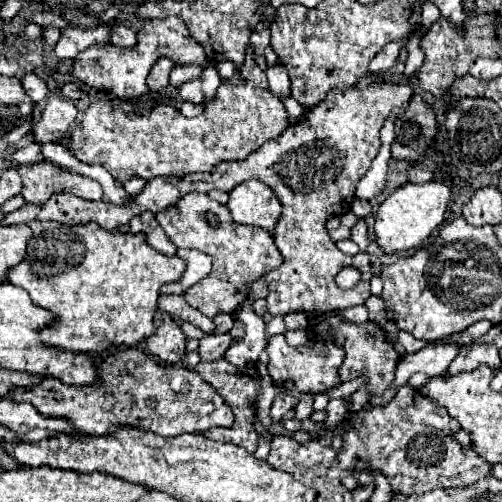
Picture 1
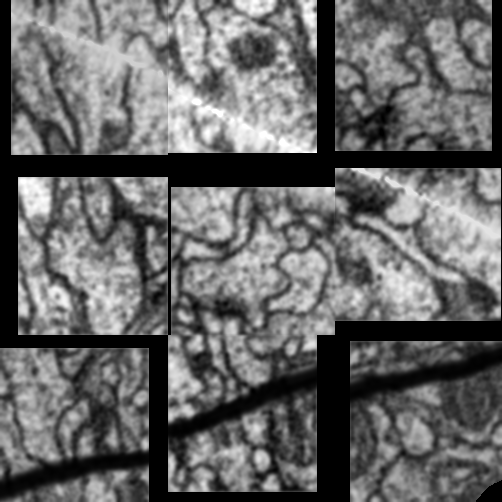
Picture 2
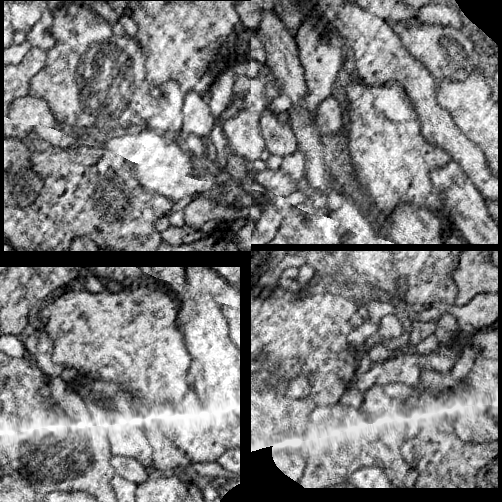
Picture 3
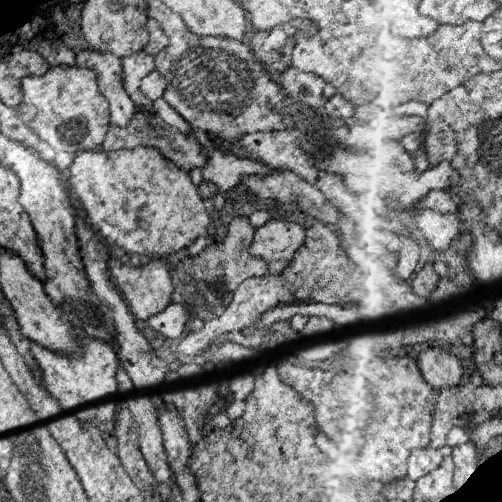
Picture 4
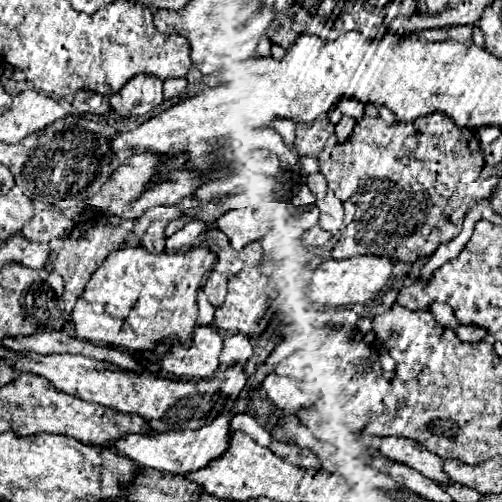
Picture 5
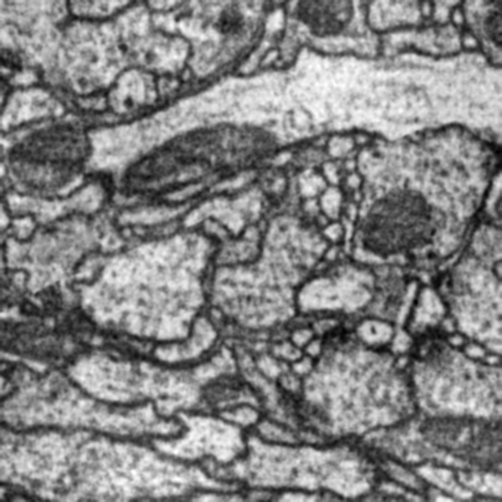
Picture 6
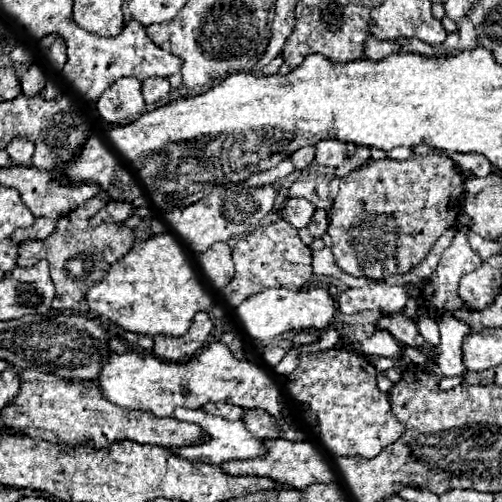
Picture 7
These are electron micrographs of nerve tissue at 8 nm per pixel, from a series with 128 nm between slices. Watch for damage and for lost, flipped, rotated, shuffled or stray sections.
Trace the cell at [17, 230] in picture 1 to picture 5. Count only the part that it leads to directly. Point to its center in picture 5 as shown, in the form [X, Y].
[21, 301]

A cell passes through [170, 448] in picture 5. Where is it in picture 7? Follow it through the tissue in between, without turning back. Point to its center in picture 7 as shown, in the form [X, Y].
[227, 440]

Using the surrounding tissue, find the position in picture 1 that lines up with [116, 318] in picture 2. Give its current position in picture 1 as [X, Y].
[212, 415]

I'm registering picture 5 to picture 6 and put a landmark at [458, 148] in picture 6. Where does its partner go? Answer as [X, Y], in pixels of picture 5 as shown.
[431, 145]

